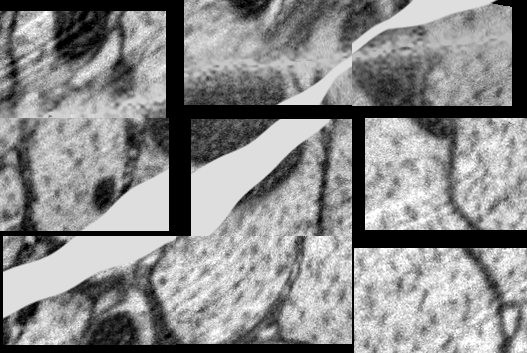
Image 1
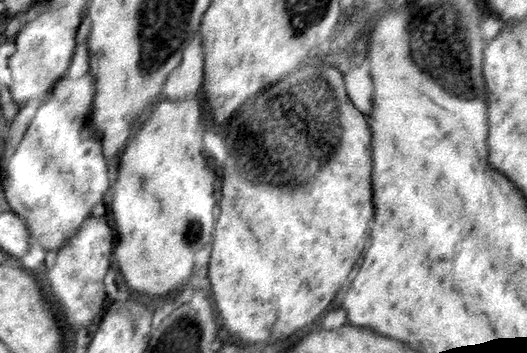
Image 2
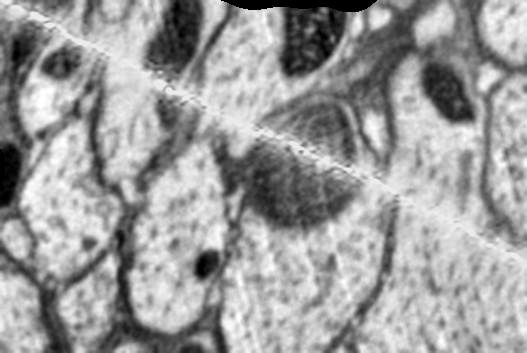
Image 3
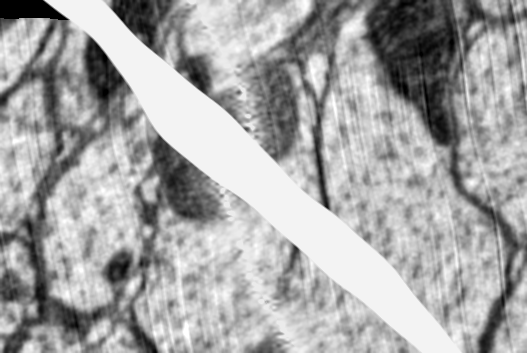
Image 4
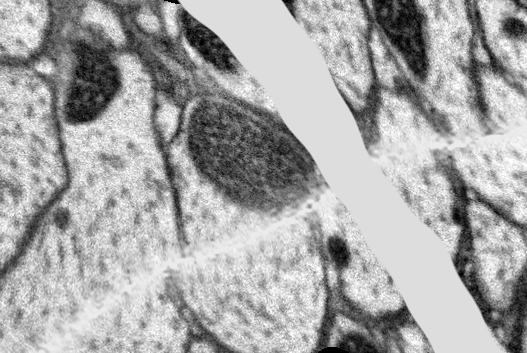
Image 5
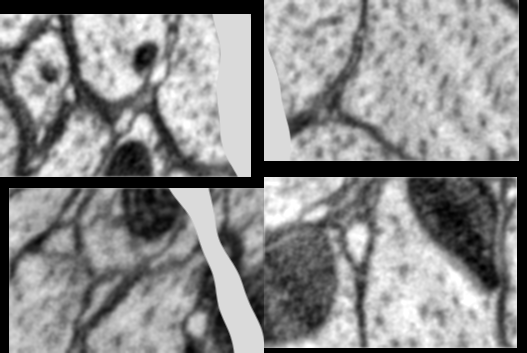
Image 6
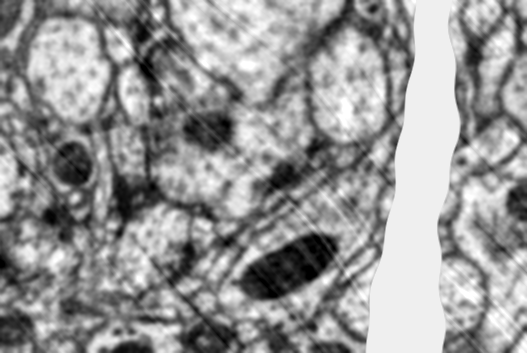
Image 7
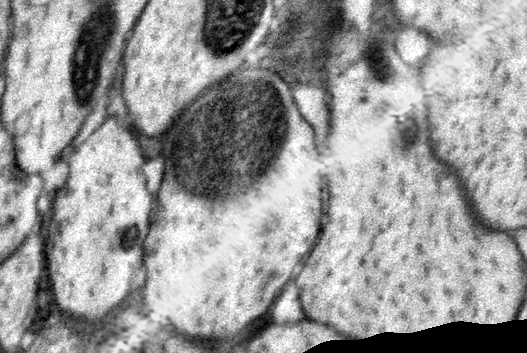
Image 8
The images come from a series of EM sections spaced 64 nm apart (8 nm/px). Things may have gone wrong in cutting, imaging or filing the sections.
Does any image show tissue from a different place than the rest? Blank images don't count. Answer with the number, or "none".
7

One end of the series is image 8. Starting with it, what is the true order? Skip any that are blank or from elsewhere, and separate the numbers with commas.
8, 3, 5, 2, 1, 6, 4

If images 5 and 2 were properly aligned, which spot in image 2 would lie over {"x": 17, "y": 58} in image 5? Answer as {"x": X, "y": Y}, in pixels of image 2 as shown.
{"x": 511, "y": 27}

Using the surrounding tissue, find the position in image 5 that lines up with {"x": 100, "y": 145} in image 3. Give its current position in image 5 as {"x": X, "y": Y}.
{"x": 484, "y": 112}

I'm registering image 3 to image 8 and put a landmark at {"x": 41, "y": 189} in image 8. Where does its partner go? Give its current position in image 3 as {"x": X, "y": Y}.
{"x": 121, "y": 215}

